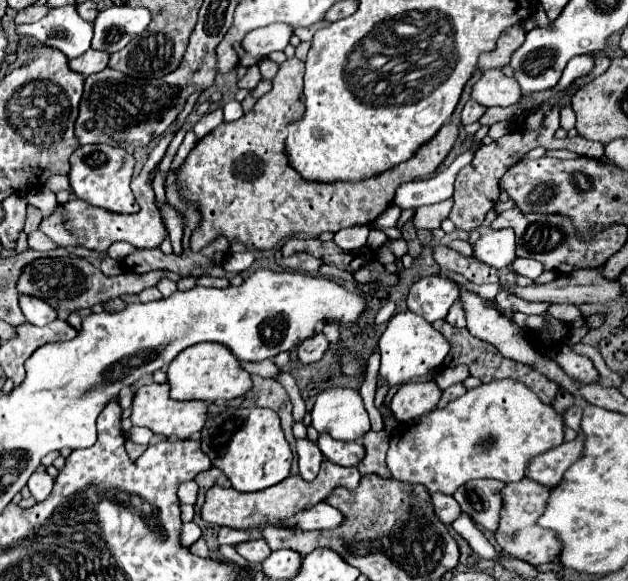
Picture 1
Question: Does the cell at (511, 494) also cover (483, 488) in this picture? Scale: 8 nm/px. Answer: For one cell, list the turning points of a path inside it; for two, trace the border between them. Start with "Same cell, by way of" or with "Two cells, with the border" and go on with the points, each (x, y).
Two cells, with the border (494, 532), (496, 532), (496, 529), (499, 525), (499, 516), (503, 505), (503, 501), (501, 498), (501, 490), (505, 487), (505, 484)

